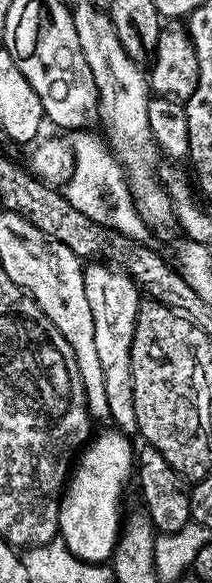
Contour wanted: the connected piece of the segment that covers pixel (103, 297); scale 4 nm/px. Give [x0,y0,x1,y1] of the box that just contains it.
[82,263,140,435]

